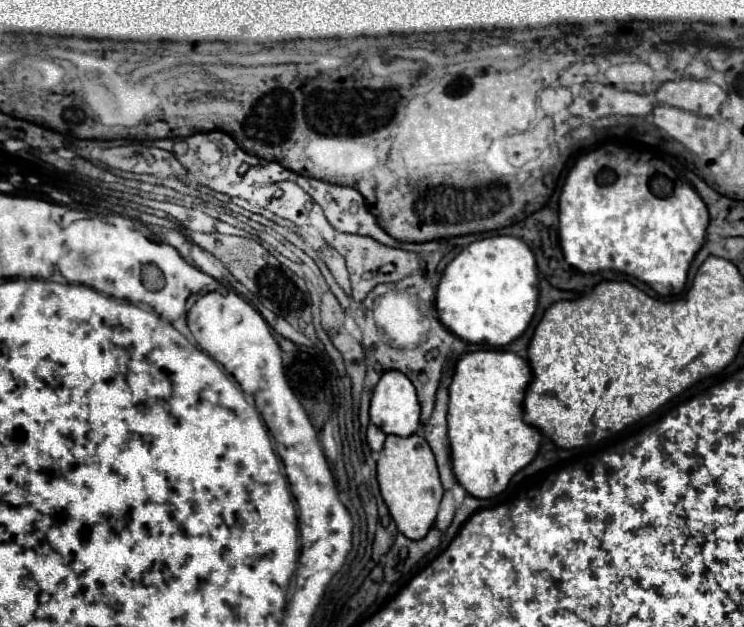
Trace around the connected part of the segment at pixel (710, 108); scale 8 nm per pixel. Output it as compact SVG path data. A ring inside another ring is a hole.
M683 78L661 84L655 98L659 104L675 106L699 116L717 116L727 102L727 92L705 80Z

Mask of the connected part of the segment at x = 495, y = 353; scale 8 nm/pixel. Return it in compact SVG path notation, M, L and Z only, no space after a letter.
M477 350L463 354L449 384L449 442L453 474L475 498L495 498L511 476L537 454L541 432L523 420L525 390L533 380L525 358L505 350Z

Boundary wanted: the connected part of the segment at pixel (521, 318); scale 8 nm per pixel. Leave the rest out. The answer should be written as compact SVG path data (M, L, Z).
M489 236L471 242L445 268L436 291L441 324L463 342L507 346L529 326L537 310L539 280L531 248L515 236Z

